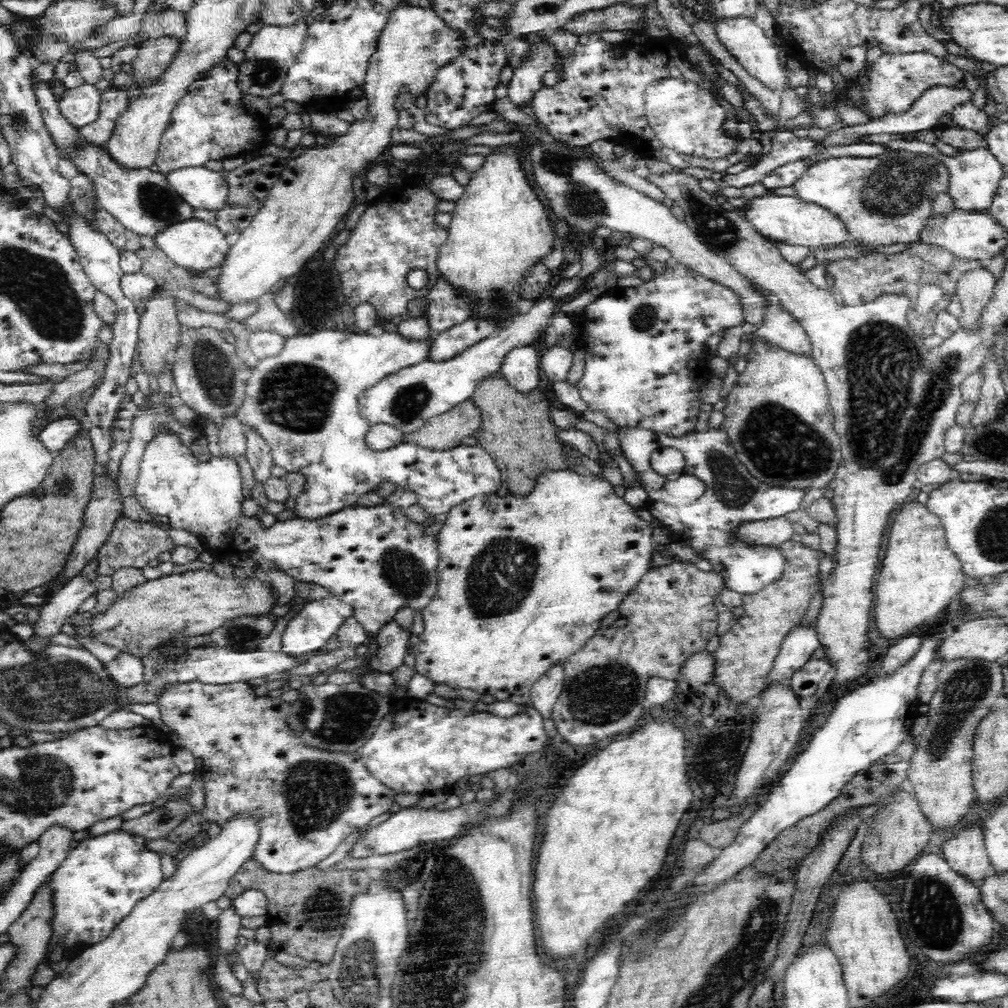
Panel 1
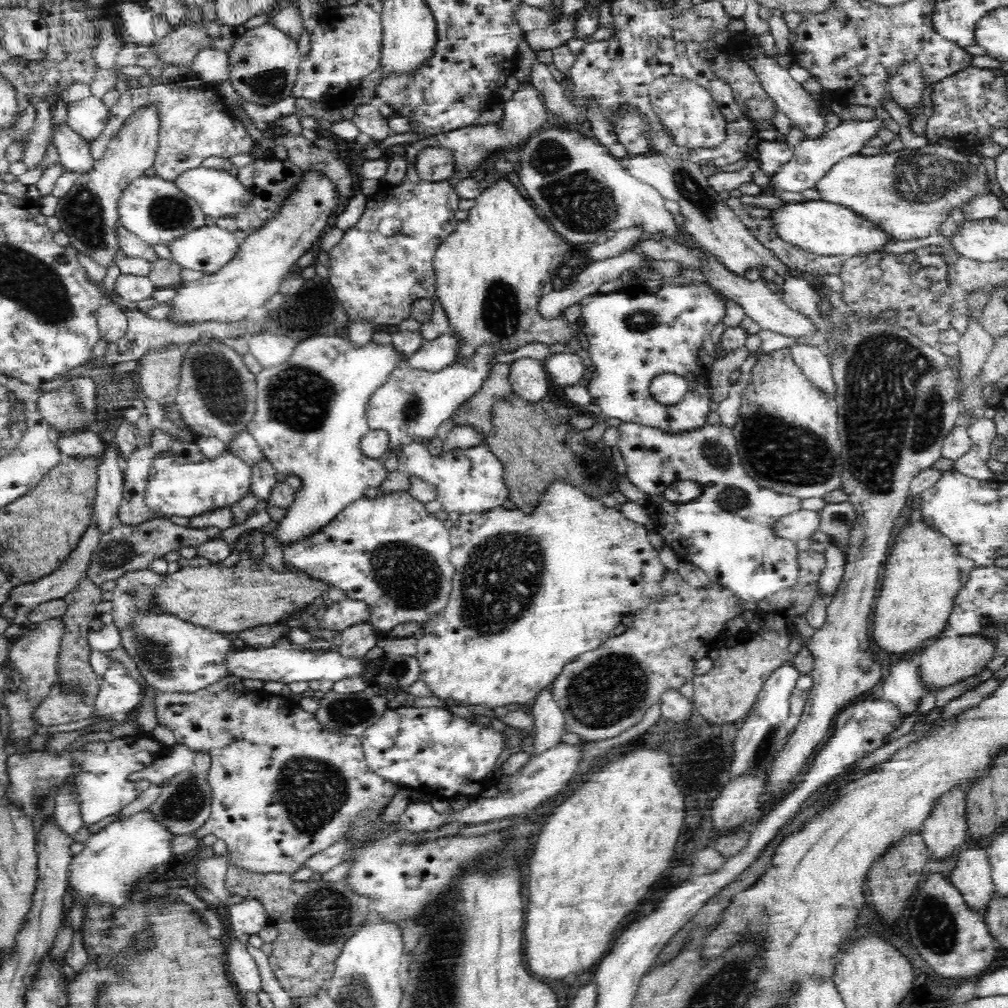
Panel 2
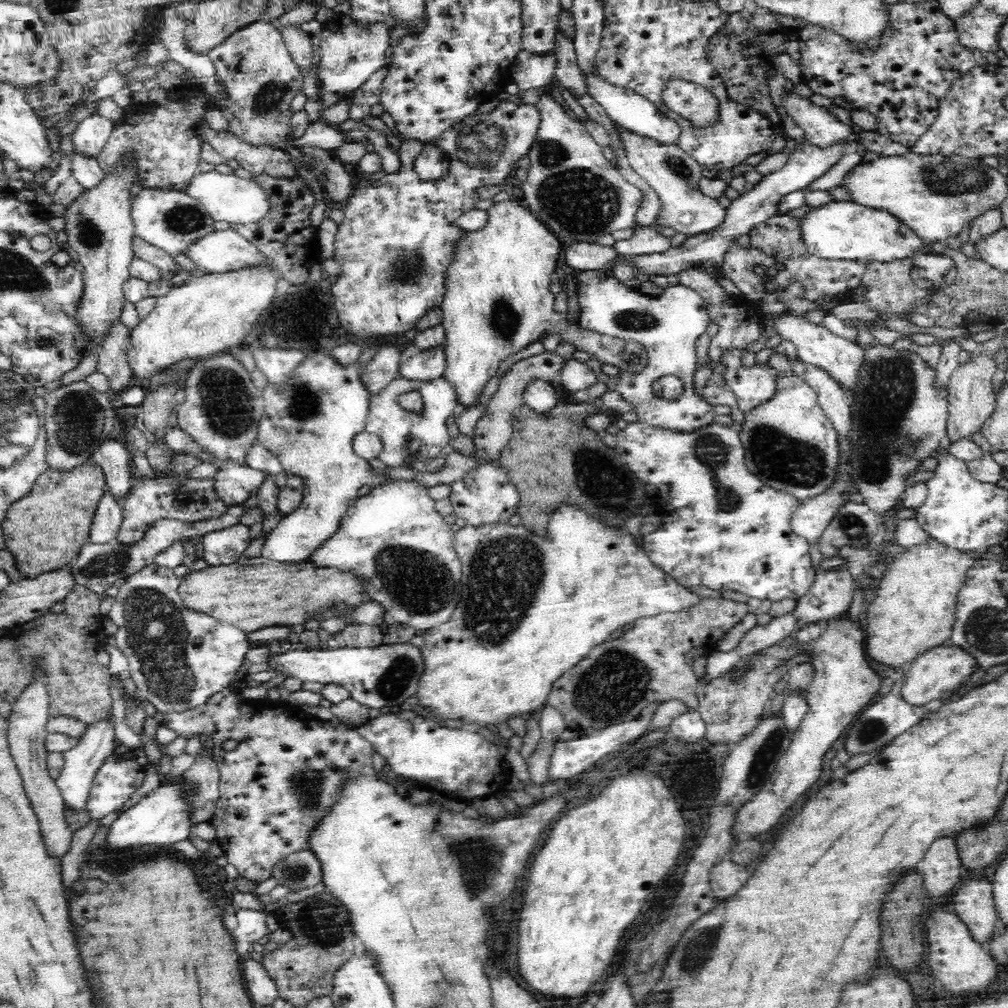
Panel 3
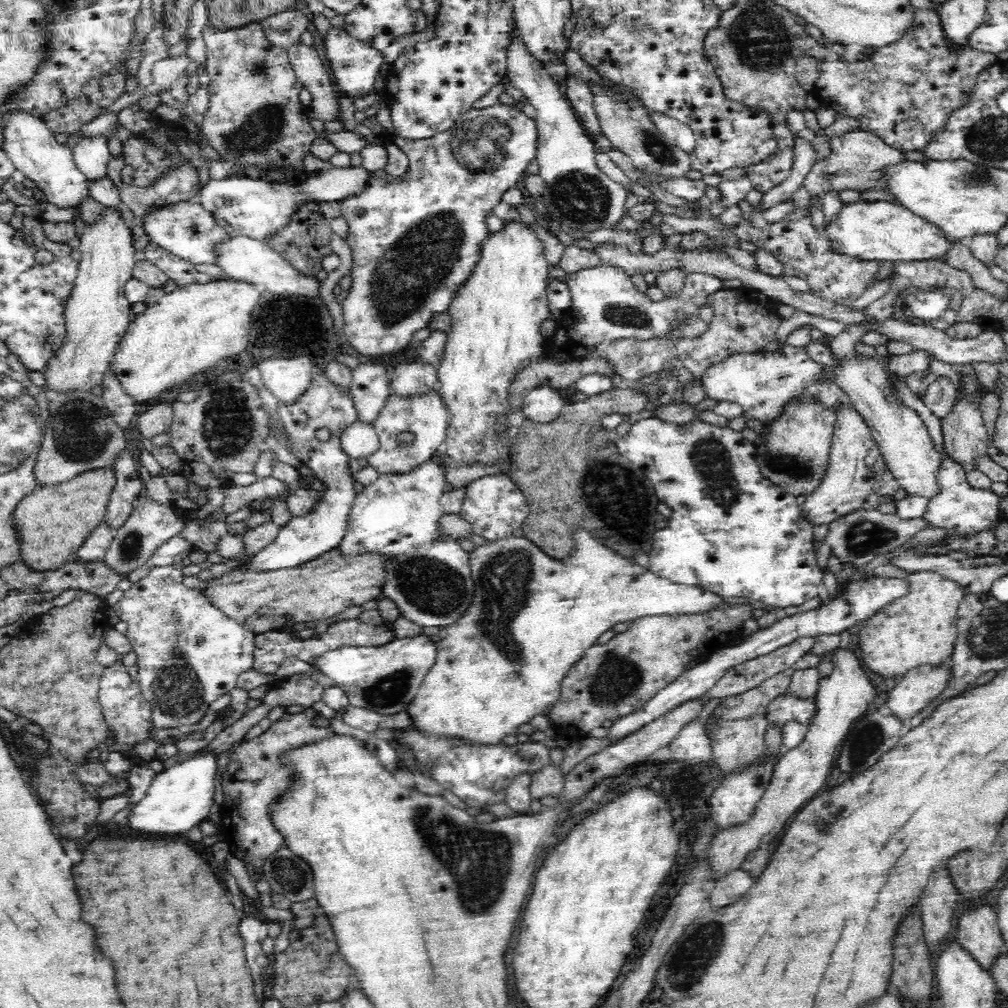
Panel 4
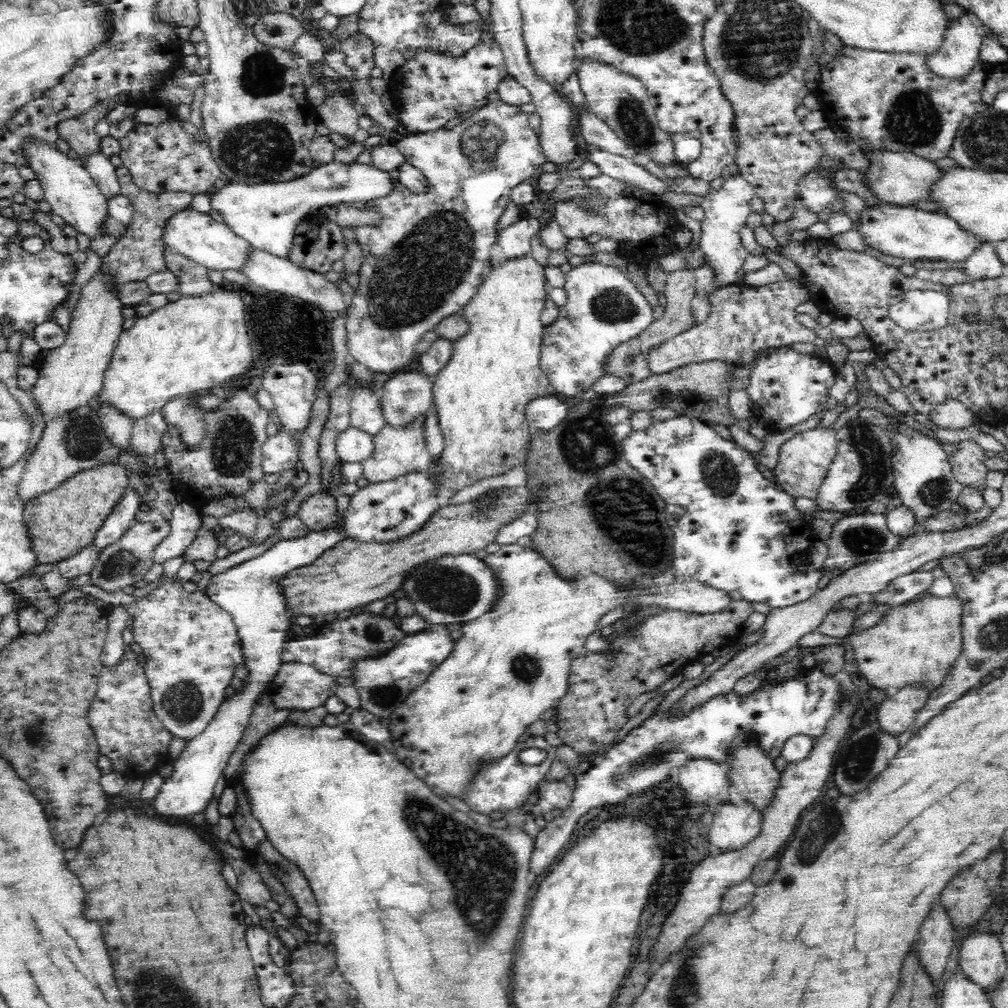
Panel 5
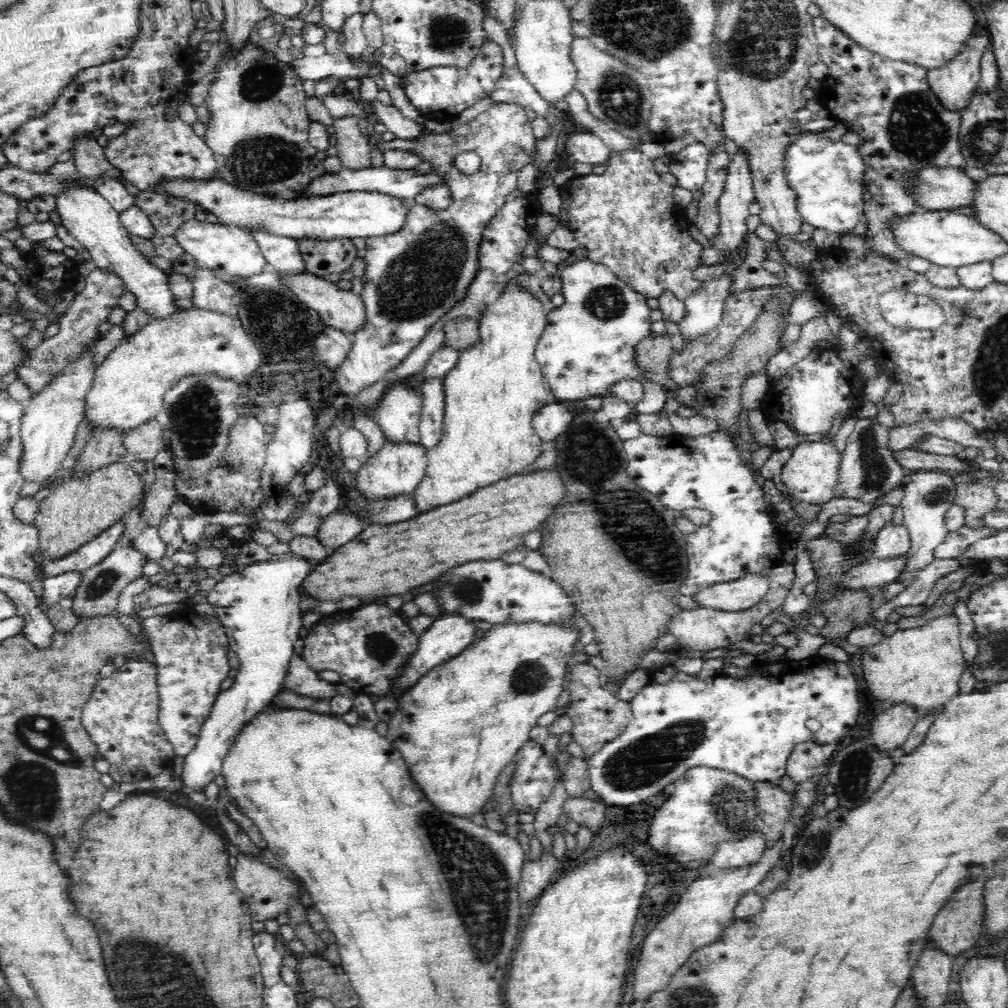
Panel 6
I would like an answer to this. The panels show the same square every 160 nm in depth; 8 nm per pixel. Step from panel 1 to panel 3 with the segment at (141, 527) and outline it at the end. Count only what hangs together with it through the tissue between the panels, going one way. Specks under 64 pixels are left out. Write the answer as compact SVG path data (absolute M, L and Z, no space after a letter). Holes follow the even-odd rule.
M240 504L229 506L222 516L198 522L186 523L162 518L162 520L154 522L149 530L146 530L146 534L142 536L142 540L136 542L136 544L119 544L117 539L112 540L112 542L106 542L106 544L87 542L68 567L75 584L86 586L88 590L100 594L105 599L108 597L106 595L106 589L114 586L116 580L126 578L138 572L142 567L154 563L155 558L159 556L159 552L164 552L174 541L184 541L194 536L203 537L204 535L230 528L239 523L239 518L245 511L246 508Z

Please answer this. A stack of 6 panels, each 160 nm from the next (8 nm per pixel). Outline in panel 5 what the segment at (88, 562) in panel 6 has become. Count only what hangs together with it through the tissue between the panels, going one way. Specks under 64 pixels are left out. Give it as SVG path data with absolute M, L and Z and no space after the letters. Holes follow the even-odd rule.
M126 488L126 494L116 502L114 510L108 514L91 542L98 552L116 542L118 538L122 538L124 532L134 526L136 522L134 515L140 505L141 502L136 496L136 491L133 488Z

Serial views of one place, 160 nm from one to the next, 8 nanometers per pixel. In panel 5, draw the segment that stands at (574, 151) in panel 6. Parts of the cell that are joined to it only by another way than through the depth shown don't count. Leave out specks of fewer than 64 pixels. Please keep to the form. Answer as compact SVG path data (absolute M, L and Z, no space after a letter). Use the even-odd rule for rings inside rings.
M588 145L585 152L588 153L586 159L594 162L602 172L602 176L610 177L612 181L646 189L657 199L662 194L670 192L664 180L659 180L643 167L636 165L632 158L606 152L594 145Z

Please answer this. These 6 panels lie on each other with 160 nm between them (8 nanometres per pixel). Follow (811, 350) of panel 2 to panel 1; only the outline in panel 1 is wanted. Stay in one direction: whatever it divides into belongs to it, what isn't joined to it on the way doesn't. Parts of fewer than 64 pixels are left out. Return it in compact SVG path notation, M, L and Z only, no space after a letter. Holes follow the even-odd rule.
M770 297L768 301L767 314L755 334L784 350L812 357L810 337L803 326L790 313L784 311L778 300Z

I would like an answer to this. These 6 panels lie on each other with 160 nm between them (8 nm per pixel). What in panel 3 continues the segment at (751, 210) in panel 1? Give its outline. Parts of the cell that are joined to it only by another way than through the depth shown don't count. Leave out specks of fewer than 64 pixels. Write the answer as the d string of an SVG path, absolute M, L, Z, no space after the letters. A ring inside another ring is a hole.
M833 201L822 207L812 207L799 220L799 227L807 252L826 260L892 262L912 256L924 247L922 238L892 214L855 205L854 202Z

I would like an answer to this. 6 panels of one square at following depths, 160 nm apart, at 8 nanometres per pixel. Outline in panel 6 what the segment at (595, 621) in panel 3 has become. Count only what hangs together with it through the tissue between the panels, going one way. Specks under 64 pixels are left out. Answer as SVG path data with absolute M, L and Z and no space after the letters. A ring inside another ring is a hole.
M771 570L765 573L748 573L734 582L723 582L698 590L693 599L707 609L734 612L746 610L760 602L770 590ZM575 608L570 624L516 622L493 625L484 638L422 676L399 698L396 713L387 721L385 737L403 753L414 783L422 789L432 806L462 818L480 814L482 806L493 794L502 769L512 763L514 754L530 740L528 733L538 725L538 719L554 710L563 690L568 658L572 658L574 642L579 640L580 628L584 628L587 622Z

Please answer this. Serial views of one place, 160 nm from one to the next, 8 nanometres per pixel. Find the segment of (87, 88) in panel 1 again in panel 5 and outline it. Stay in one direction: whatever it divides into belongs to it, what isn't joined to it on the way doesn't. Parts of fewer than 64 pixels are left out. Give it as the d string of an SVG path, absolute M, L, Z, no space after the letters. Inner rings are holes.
M102 152L86 154L82 158L82 166L89 172L90 177L100 189L100 193L108 200L121 194L121 185L116 168Z

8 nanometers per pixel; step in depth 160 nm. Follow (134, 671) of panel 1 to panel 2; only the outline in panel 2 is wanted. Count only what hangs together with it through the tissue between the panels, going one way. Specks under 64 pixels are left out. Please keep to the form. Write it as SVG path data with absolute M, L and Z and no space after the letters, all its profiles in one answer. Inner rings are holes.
M113 660L111 668L103 675L103 682L94 703L95 717L117 720L130 713L142 697L141 687L129 676L120 662Z

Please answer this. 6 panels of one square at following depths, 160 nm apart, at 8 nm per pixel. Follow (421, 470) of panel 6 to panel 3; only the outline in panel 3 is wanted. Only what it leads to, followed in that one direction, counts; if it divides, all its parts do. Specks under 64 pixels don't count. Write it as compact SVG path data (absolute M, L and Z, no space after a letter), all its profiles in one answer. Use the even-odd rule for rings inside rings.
M403 376L394 378L386 388L382 388L378 394L370 397L369 413L365 420L366 431L379 436L383 444L383 450L378 454L377 459L390 469L408 466L408 463L404 462L408 452L402 452L402 450L412 440L428 444L430 446L430 460L437 458L451 439L448 435L446 420L452 416L456 404L458 404L457 391L454 390L453 382L443 376L428 381L408 379ZM412 390L421 394L423 408L420 413L410 412L398 405L398 396L404 392L412 392Z

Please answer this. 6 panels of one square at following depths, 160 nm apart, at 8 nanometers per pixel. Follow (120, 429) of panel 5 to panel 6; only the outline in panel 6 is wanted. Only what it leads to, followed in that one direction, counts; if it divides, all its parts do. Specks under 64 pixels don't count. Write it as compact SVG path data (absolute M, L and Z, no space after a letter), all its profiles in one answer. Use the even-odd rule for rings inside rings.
M96 428L91 438L80 454L77 463L73 466L73 478L76 476L98 470L104 465L114 462L121 462L126 454L123 445L125 433L113 428Z

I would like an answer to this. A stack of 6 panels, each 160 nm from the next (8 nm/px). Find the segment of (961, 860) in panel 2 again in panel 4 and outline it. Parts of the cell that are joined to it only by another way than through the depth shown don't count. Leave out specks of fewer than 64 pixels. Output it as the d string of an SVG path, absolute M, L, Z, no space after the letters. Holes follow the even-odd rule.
M978 904L966 910L958 920L958 942L962 943L980 966L991 970L998 954L1007 951L1001 930L998 930L996 908Z

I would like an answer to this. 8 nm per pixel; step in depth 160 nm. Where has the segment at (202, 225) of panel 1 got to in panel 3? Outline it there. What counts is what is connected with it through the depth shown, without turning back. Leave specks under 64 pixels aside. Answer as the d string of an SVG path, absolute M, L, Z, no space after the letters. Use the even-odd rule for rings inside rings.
M215 230L211 234L198 238L187 248L184 254L198 264L200 270L212 274L224 274L244 266L258 266L262 262L273 262L266 257L250 240L228 230Z

